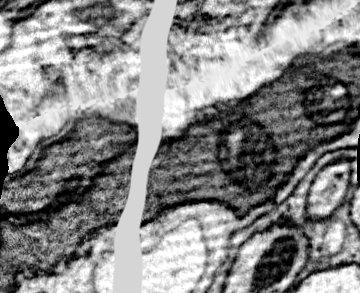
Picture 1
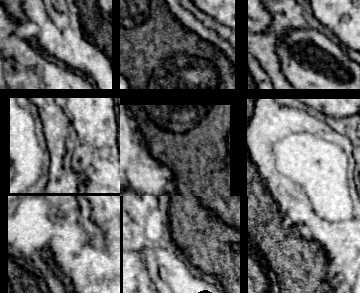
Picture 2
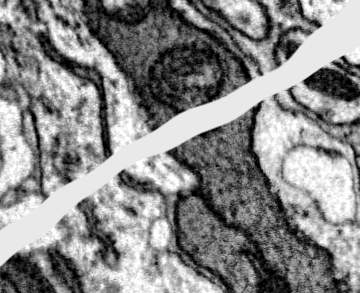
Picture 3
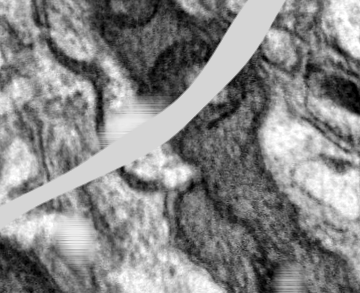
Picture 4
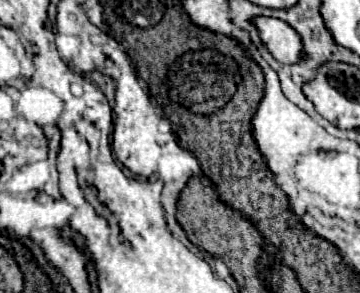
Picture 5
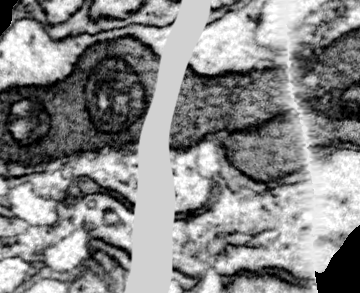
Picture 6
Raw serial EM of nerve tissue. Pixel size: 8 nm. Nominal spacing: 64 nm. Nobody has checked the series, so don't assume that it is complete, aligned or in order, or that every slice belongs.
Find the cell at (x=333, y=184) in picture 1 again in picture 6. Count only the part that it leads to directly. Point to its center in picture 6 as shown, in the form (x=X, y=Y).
(x=116, y=3)

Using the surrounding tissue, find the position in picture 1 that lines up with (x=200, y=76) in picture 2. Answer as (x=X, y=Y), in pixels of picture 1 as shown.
(x=257, y=175)

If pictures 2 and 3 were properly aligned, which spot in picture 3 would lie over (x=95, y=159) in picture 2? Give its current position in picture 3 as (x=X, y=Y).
(x=81, y=156)

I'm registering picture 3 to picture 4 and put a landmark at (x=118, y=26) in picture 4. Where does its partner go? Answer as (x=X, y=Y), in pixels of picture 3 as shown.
(x=113, y=20)

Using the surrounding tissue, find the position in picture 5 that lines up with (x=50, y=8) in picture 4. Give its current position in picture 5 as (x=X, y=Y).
(x=55, y=15)

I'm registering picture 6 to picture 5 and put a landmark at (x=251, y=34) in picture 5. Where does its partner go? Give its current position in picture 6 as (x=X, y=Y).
(x=89, y=38)

